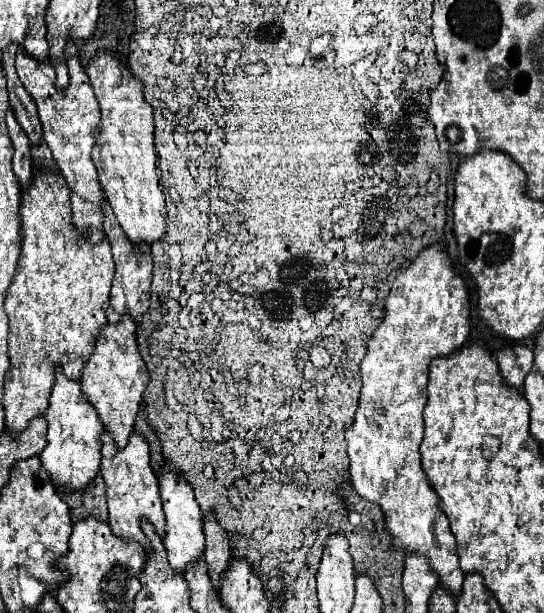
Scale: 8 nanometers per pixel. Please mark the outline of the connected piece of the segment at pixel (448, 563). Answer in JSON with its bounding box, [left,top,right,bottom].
[345,244,469,596]

